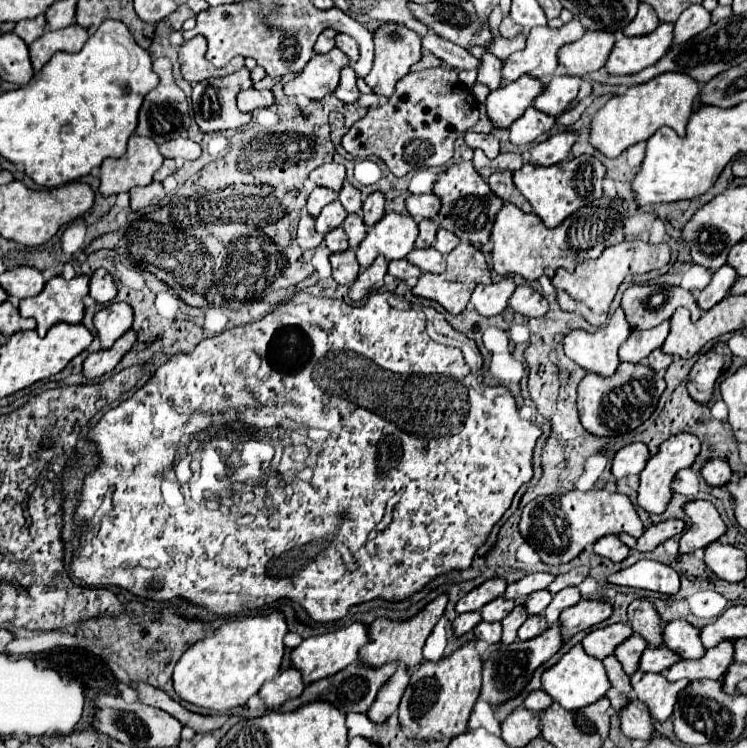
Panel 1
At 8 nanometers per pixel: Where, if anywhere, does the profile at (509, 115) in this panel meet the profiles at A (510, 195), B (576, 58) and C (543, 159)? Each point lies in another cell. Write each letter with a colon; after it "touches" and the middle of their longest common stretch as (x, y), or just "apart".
A: apart
B: apart
C: apart

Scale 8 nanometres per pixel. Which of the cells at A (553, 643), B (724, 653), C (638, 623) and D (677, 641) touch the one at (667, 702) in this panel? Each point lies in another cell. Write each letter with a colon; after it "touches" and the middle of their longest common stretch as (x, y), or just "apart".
A: apart
B: touches (677, 680)
C: apart
D: apart

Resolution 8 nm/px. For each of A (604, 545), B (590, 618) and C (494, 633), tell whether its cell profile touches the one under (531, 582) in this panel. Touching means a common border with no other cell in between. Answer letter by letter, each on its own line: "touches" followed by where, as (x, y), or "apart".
A: apart
B: apart
C: apart

